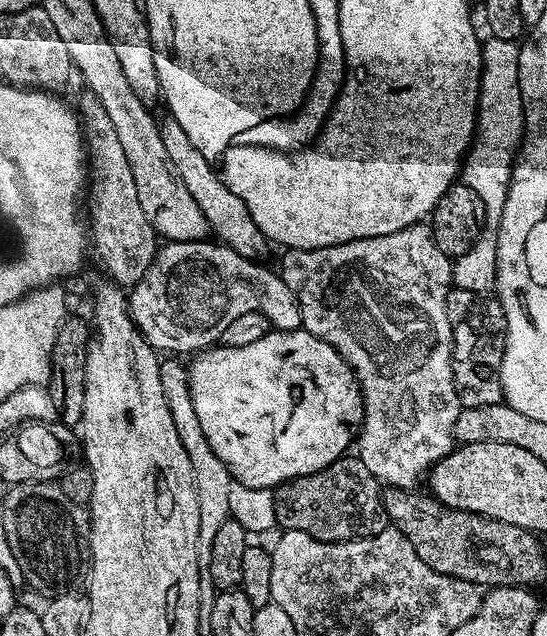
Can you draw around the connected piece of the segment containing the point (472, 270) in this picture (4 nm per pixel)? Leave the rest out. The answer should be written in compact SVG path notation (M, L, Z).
M492 37L484 40L481 48L481 92L477 98L477 130L473 133L471 146L465 153L460 178L483 200L485 227L475 245L453 260L453 287L474 291L480 295L492 292L497 286L497 234L503 217L503 205L507 205L507 189L511 185L513 163L523 142L525 133L525 110L519 89L519 46L511 40Z

